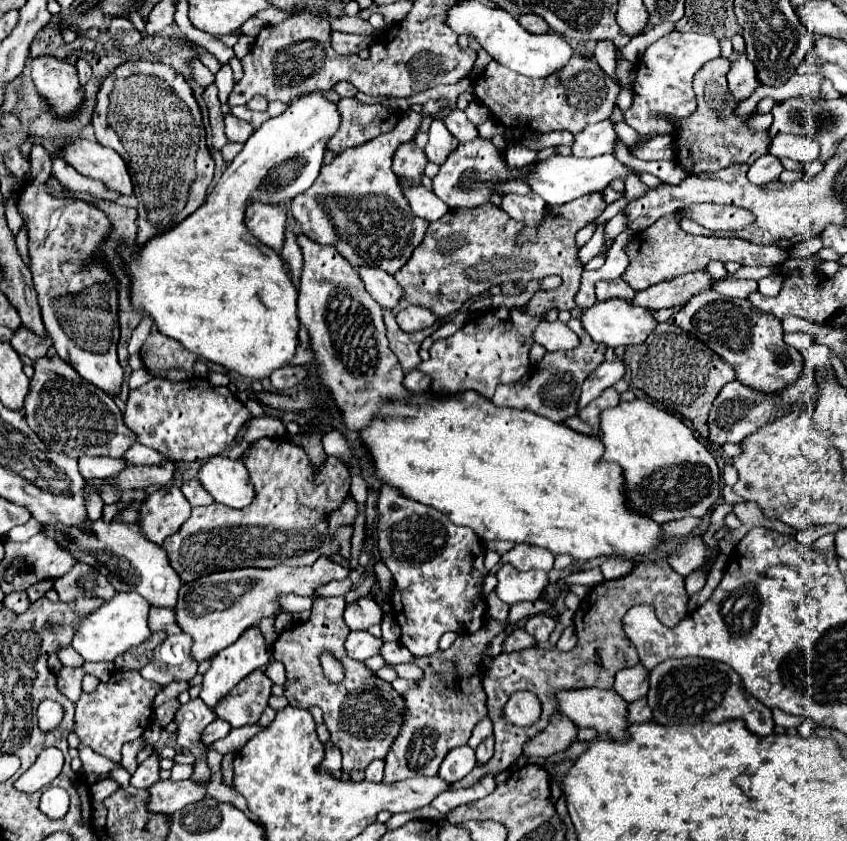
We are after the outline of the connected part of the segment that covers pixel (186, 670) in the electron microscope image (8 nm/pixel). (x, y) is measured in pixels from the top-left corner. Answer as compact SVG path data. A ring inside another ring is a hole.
M187 633L171 635L155 649L155 657L141 669L147 681L169 685L175 681L191 681L197 675L197 661L191 655L193 639Z

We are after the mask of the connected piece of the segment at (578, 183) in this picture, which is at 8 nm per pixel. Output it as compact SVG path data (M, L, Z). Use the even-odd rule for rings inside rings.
M557 155L557 157L549 157L549 159L537 163L535 173L531 173L531 177L525 177L525 183L531 187L533 193L539 193L553 207L553 205L565 205L587 193L603 191L613 179L617 179L617 177L627 179L629 175L637 175L637 173L613 155L599 155L593 159Z

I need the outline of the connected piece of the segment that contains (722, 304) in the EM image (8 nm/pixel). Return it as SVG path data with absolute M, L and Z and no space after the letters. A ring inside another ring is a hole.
M715 291L699 293L687 301L677 313L671 315L671 323L693 333L711 351L715 351L725 363L735 369L737 381L767 395L779 395L801 379L803 355L795 347L783 341L781 319L767 313L759 313L747 299L725 297Z

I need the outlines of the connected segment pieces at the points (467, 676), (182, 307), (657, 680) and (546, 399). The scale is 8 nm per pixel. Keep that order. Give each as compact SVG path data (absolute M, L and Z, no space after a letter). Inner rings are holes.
M547 601L521 602L510 606L509 617L503 623L489 621L487 629L477 631L475 635L461 635L453 647L447 651L433 653L431 657L415 657L415 665L419 665L425 671L425 677L419 681L419 689L407 691L403 699L407 701L409 715L407 725L403 725L395 747L391 747L391 753L385 759L385 777L383 783L395 783L403 781L415 775L427 775L427 769L431 769L429 775L437 773L443 757L449 753L449 749L465 745L471 737L473 727L487 717L483 687L479 685L479 655L485 649L485 645L502 632L509 623L517 624L519 621L544 613L553 607L554 603ZM411 759L419 759L419 767L411 767Z
M311 93L311 95L305 95L305 97L299 97L297 101L293 101L279 117L273 117L269 121L265 121L259 129L255 129L255 133L247 139L247 143L243 145L241 153L233 159L233 163L225 169L225 173L221 175L219 183L215 185L215 189L207 195L207 201L191 215L187 217L187 221L181 221L177 225L177 229L171 229L171 233L165 233L163 237L157 237L155 241L149 241L141 253L137 255L131 255L127 249L121 249L121 257L125 261L125 269L129 271L131 275L131 301L133 301L133 307L135 309L143 309L145 313L149 313L157 325L157 329L171 337L171 339L177 339L187 351L199 355L199 357L205 357L207 361L213 361L217 365L223 365L225 369L229 371L237 371L239 375L243 377L251 377L251 379L269 379L269 375L275 371L275 369L281 369L285 363L289 363L295 353L297 353L297 345L299 345L299 317L297 317L297 297L299 297L299 291L297 287L291 283L285 267L283 267L283 259L281 255L277 255L273 249L267 249L267 245L261 245L259 241L255 241L255 237L251 237L249 229L245 227L245 209L251 205L251 203L275 203L279 205L281 199L283 203L285 201L291 201L291 197L303 193L305 189L309 189L315 179L319 177L321 173L321 167L323 167L323 155L327 151L327 141L335 135L335 131L339 129L341 125L341 113L337 109L337 105L333 101L329 101L323 93Z
M699 657L669 659L659 663L649 673L647 703L653 711L653 719L659 725L697 725L703 721L723 723L729 719L741 719L751 733L759 737L771 735L775 727L771 709L767 709L755 697L747 695L741 685L741 677L725 663Z
M571 319L569 329L575 331L581 339L579 349L567 351L567 353L547 353L543 361L539 361L535 365L535 369L529 369L525 373L525 377L521 377L517 383L511 385L499 385L495 395L493 395L493 405L495 407L513 407L513 409L525 409L525 411L533 411L537 415L543 415L551 421L565 421L567 417L575 415L575 405L581 393L581 385L585 381L585 377L589 377L603 361L605 361L605 349L607 345L599 345L595 341L591 341L591 337L587 337L587 331L583 329L579 319Z

